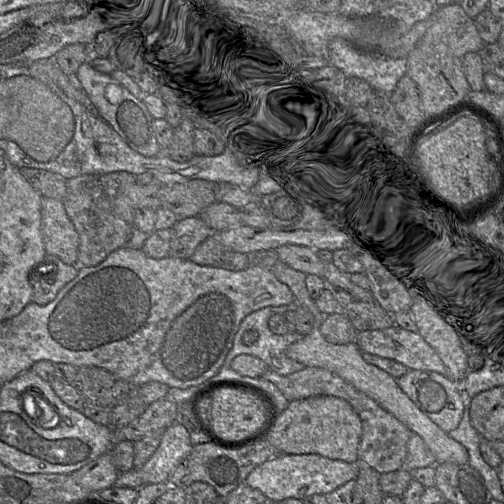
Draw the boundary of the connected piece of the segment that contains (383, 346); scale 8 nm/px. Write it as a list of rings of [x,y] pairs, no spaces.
[[[397,326],[384,330],[361,331],[356,343],[362,352],[393,360],[410,371],[448,376],[444,362],[420,333]]]

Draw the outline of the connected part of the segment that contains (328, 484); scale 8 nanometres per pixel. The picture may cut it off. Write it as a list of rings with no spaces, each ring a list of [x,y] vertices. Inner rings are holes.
[[[279,454],[257,466],[246,478],[245,483],[263,493],[269,501],[281,502],[288,498],[303,500],[314,494],[333,492],[359,474],[358,461],[348,463],[333,460],[318,454]]]

